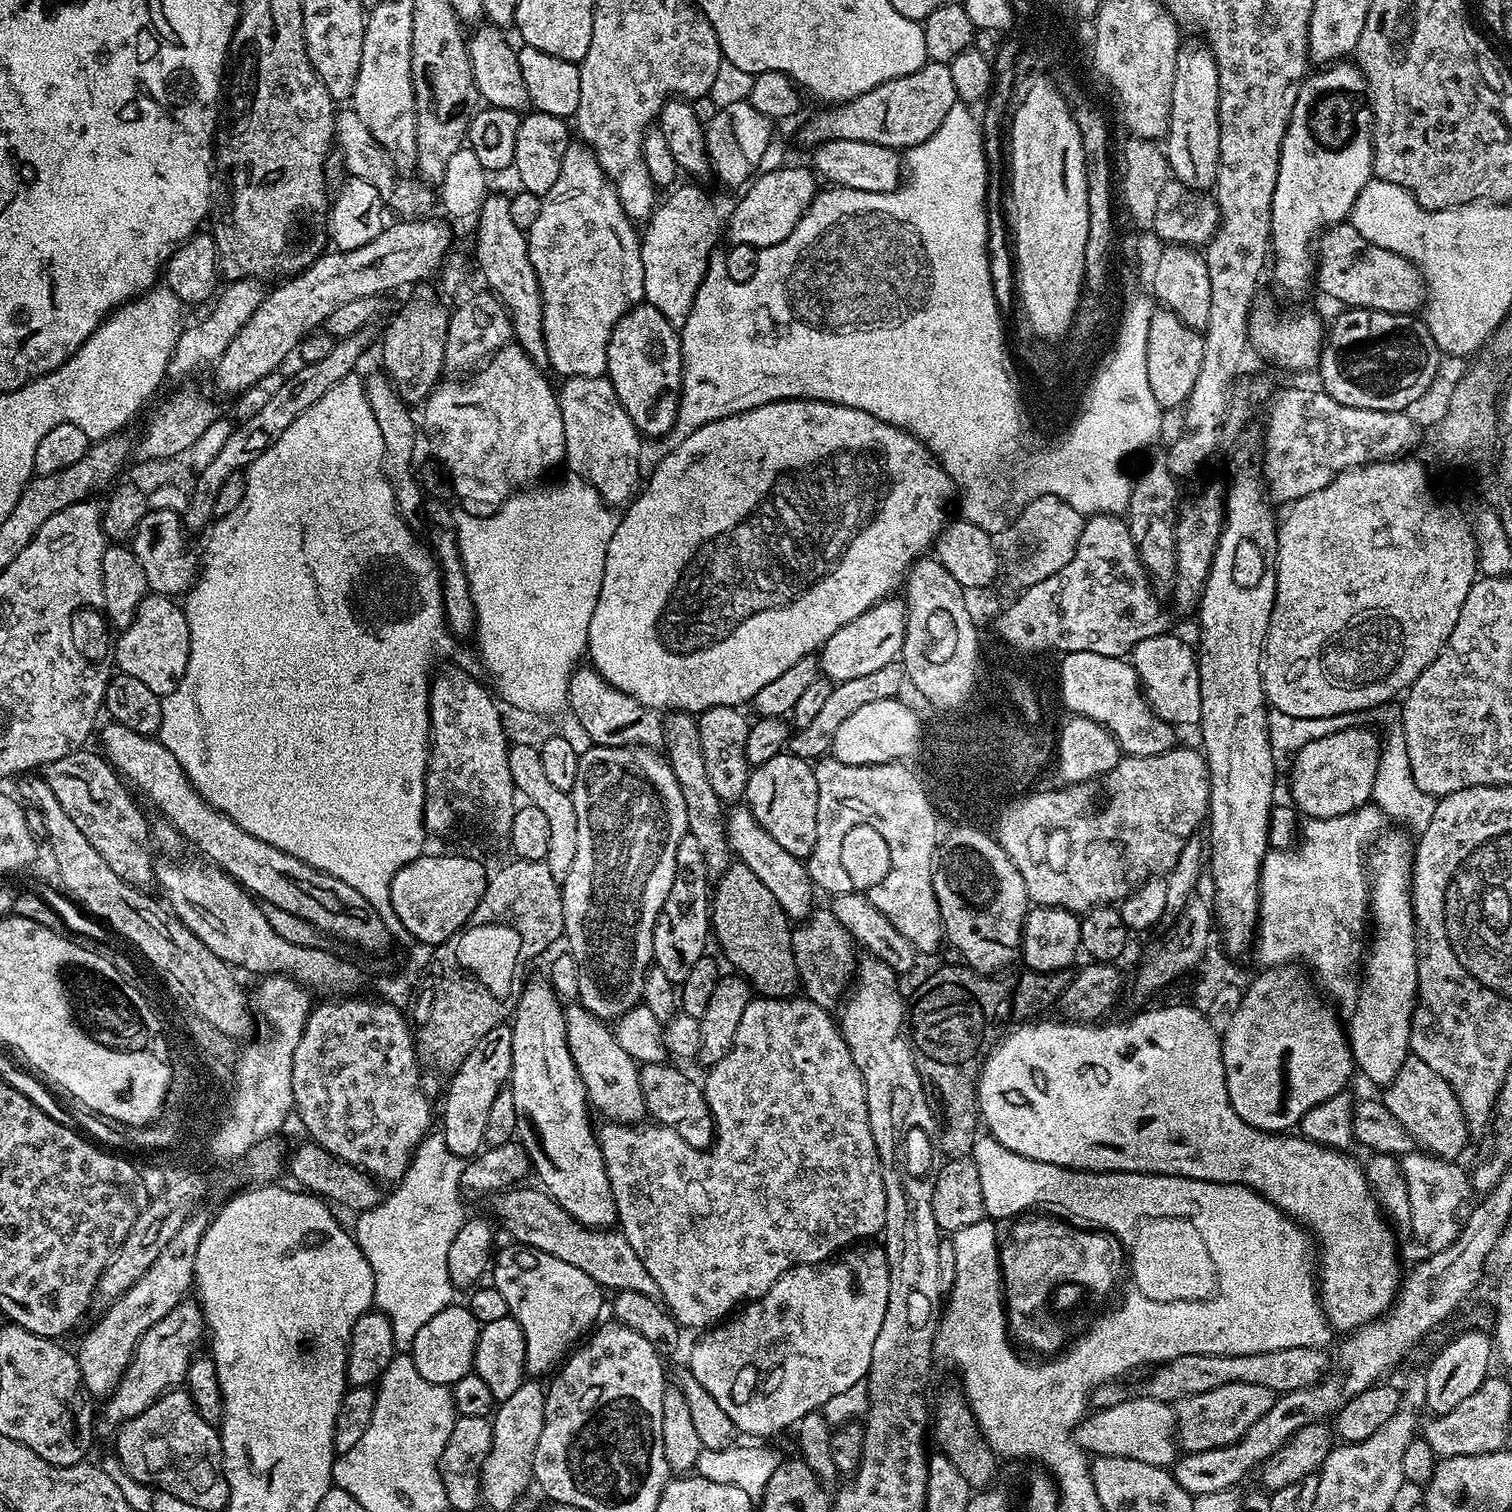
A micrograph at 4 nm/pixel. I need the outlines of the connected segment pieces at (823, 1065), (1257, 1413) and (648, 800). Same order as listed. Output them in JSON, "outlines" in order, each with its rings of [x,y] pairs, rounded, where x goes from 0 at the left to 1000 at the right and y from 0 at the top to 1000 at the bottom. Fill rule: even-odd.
{"outlines":[[[[529,657],[523,660],[498,660],[491,670],[491,676],[488,676],[488,681],[480,700],[470,704],[468,709],[468,712],[464,714],[464,719],[471,735],[472,744],[472,753],[468,761],[456,758],[446,747],[433,742],[399,742],[396,746],[398,766],[401,769],[401,776],[403,779],[403,787],[406,787],[409,814],[413,815],[414,821],[419,824],[419,829],[425,832],[425,837],[430,840],[430,845],[435,848],[437,860],[444,868],[448,876],[453,879],[463,878],[462,880],[478,874],[493,861],[501,860],[504,856],[507,856],[507,853],[509,853],[509,851],[515,848],[515,845],[517,845],[520,840],[526,839],[528,836],[543,835],[567,821],[573,821],[571,820],[573,817],[581,818],[586,808],[586,784],[581,761],[578,758],[578,750],[575,750],[570,710],[567,705],[565,705],[565,700],[562,700],[562,694],[548,667],[541,665]]],[[[813,914],[812,918],[806,919],[798,919],[798,922],[790,922],[782,927],[782,931],[789,931],[789,934],[785,937],[782,933],[778,934],[778,951],[780,957],[783,960],[791,960],[793,958],[805,958],[811,956],[813,953],[820,952],[840,933],[840,930],[844,927],[845,921],[837,919],[837,917],[832,917],[827,914]],[[796,929],[799,931],[812,931],[815,933],[815,945],[813,946],[810,942],[810,939],[807,937],[796,937]]],[[[389,493],[384,497],[382,504],[382,515],[377,524],[380,530],[380,538],[382,538],[382,565],[380,565],[380,573],[377,573],[377,578],[372,583],[372,602],[373,603],[372,621],[376,621],[375,626],[382,639],[382,663],[400,676],[408,673],[424,663],[426,648],[429,641],[432,640],[431,626],[433,626],[433,612],[435,610],[435,604],[439,603],[439,597],[443,591],[443,586],[446,586],[447,580],[447,563],[448,557],[456,552],[454,540],[453,528],[449,522],[448,515],[441,502],[435,495],[423,493],[411,493],[411,495],[398,495]]]]}

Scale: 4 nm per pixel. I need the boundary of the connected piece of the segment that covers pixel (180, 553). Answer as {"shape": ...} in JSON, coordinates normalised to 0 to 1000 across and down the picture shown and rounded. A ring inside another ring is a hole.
{"shape":[[[101,335],[91,345],[86,358],[86,362],[89,369],[94,374],[94,378],[97,379],[97,385],[101,392],[106,392],[108,394],[114,396],[124,392],[130,385],[131,380],[131,368],[124,365],[124,354],[122,345],[120,339],[114,336]]]}

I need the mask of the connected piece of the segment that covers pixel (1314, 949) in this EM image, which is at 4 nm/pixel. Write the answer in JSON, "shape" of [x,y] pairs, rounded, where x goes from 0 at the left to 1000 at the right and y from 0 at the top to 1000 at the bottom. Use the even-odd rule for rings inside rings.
{"shape":[[[907,530],[893,538],[863,542],[858,550],[859,558],[856,560],[839,563],[833,573],[833,607],[831,610],[829,622],[831,636],[836,640],[855,636],[865,637],[870,642],[869,648],[875,658],[882,665],[887,667],[889,666],[892,671],[897,667],[897,661],[899,657],[901,638],[903,632],[902,610],[904,612],[906,608],[906,579],[903,576],[902,558],[912,554],[916,550],[915,544],[915,536]]]}

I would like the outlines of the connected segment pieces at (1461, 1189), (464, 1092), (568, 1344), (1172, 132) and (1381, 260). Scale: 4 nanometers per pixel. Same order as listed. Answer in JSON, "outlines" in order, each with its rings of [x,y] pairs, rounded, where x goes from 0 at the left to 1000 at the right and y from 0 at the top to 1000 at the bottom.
{"outlines":[[[[935,761],[930,762],[925,765],[926,773],[929,774],[930,779],[930,787],[933,790],[933,813],[933,817],[937,817],[937,820],[940,825],[944,825],[945,829],[953,828],[961,823],[965,817],[967,812],[966,808],[963,808],[963,801],[966,799],[966,796],[970,792],[972,786],[972,778],[970,774],[968,775],[965,772],[965,769],[960,767],[954,767],[951,765],[948,765],[941,761]]],[[[335,677],[330,677],[319,685],[319,689],[308,697],[301,709],[298,710],[296,723],[294,725],[294,745],[297,761],[306,766],[312,766],[321,759],[321,739],[327,726],[335,720],[339,710],[339,681]]],[[[339,821],[337,823],[337,825],[333,825],[331,828],[330,826],[327,829],[324,839],[324,849],[329,853],[329,856],[332,856],[332,858],[335,858],[336,870],[343,874],[343,877],[345,877],[345,882],[348,885],[349,909],[357,911],[359,911],[359,907],[364,908],[384,888],[387,882],[397,872],[397,864],[399,862],[400,864],[401,860],[397,858],[397,850],[393,848],[393,845],[390,845],[390,843],[382,840],[382,837],[377,837],[377,835],[372,835],[372,832],[366,832],[366,829],[361,829],[349,823]]],[[[784,26],[778,36],[776,62],[769,97],[772,104],[772,113],[777,119],[799,126],[804,122],[807,109],[807,55],[803,36],[796,26],[790,26]]],[[[894,147],[882,148],[872,154],[869,171],[870,190],[873,190],[886,202],[937,208],[943,200],[942,182],[930,171],[901,157]]]]}

